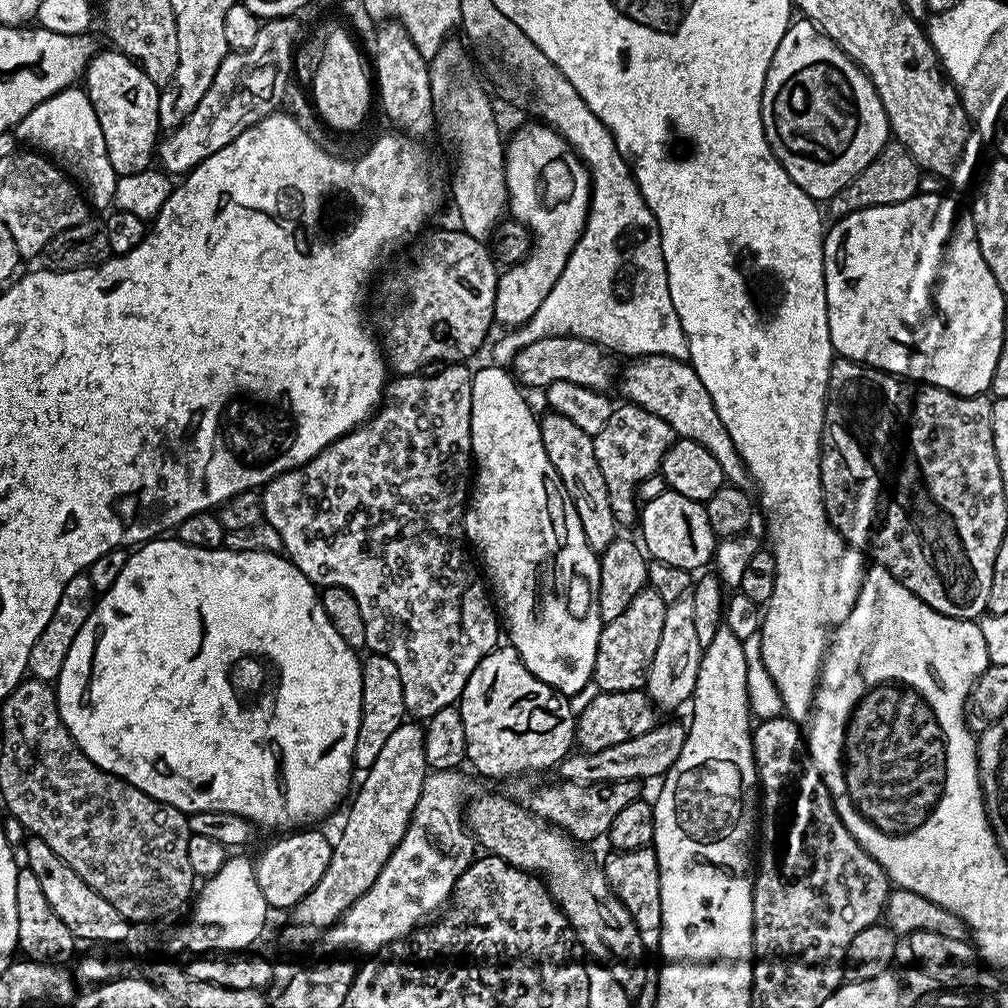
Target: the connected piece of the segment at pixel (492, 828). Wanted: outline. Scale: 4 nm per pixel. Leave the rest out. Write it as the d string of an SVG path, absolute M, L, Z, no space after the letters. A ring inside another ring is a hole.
M480 796L475 800L476 797L466 808L466 823L473 837L483 847L485 844L491 855L545 881L548 892L576 931L581 949L614 974L628 997L637 996L650 974L644 961L646 949L630 910L614 894L603 867L599 863L591 864L580 853L581 845L577 841L561 828L538 818L525 805L523 808L506 796Z

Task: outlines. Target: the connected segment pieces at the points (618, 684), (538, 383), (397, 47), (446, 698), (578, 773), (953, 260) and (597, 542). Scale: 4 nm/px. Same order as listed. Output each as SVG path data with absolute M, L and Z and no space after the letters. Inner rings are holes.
M645 586L630 602L630 606L626 606L626 610L622 610L622 614L614 618L614 622L601 627L598 654L592 671L592 680L598 684L601 692L635 692L645 687L648 667L650 662L654 662L654 653L658 650L662 622L666 618L667 609L668 605L662 602L662 598L658 598L658 594L654 594L652 588Z
M551 336L521 349L513 358L510 368L525 389L547 390L554 382L574 382L595 392L607 393L608 387L614 384L611 359L613 357L594 340L583 340L577 336Z
M386 20L379 25L376 32L376 68L374 64L374 88L378 93L378 104L384 107L384 112L388 115L388 120L392 124L397 124L401 133L413 138L420 138L423 132L433 131L434 109L432 107L432 87L430 86L429 61L422 58L418 46L406 34L406 30L399 20Z
M457 362L441 367L441 372L436 372L433 376L424 376L428 374L413 374L410 376L400 376L396 381L389 383L386 388L386 395L382 400L382 407L375 414L368 417L363 424L352 432L348 432L342 438L338 438L330 446L320 449L320 453L316 455L310 462L306 462L301 468L295 468L289 472L284 472L280 476L274 477L269 484L264 485L260 492L261 504L264 507L264 520L268 524L278 530L281 539L283 551L290 557L292 565L298 570L302 570L302 574L306 574L306 578L311 584L325 588L345 588L350 590L350 594L354 594L354 598L358 602L358 606L362 610L362 622L366 622L366 648L369 653L377 656L385 656L390 658L390 662L394 662L394 666L398 666L398 678L402 678L402 698L404 699L404 710L409 717L427 718L438 714L438 710L453 707L459 701L462 690L466 686L466 682L470 678L470 674L474 674L474 666L478 666L478 662L482 662L482 658L486 658L486 654L490 654L492 649L497 647L499 638L502 636L502 624L498 619L497 609L494 607L493 597L490 595L489 585L486 583L485 577L482 575L481 569L478 567L477 561L474 559L473 553L470 551L470 545L464 535L464 509L468 503L470 495L470 473L474 468L472 459L472 439L470 438L470 410L472 409L472 374L473 369L467 363Z
M672 720L669 724L657 723L655 728L646 730L646 734L638 734L638 738L630 738L626 742L618 742L618 746L606 746L606 750L597 752L573 751L564 757L558 765L558 772L565 780L574 780L579 784L593 784L603 780L639 780L647 782L651 776L663 777L664 773L678 762L678 754L682 754L682 746L686 746L687 727L683 723Z
M920 192L906 202L894 202L890 206L870 206L849 216L841 216L833 224L836 225L833 228L831 225L824 237L824 285L833 353L837 357L853 360L856 364L867 364L868 367L877 368L880 372L888 372L891 376L945 388L959 396L979 396L987 393L992 387L994 370L1002 354L1002 342L1006 339L1004 332L1006 293L998 286L994 274L990 274L986 258L982 258L971 211L964 209L963 212L948 194Z
M551 410L539 417L542 446L546 446L546 458L558 470L558 478L562 478L562 486L566 486L566 494L570 494L570 502L574 502L574 510L578 510L578 522L582 522L582 534L586 534L586 542L597 554L606 550L610 542L618 535L618 525L610 508L605 479L599 460L594 454L593 436L586 434L582 426L574 426L570 418Z

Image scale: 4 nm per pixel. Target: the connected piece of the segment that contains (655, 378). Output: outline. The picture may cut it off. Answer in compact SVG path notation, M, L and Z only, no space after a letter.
M641 356L629 359L625 364L628 365L625 366L624 373L621 376L619 373L618 376L618 388L620 384L621 390L624 391L623 399L629 404L634 404L641 407L642 410L650 411L658 418L662 418L662 421L673 428L679 439L693 440L706 446L706 450L710 450L710 454L714 454L718 466L722 466L725 481L731 487L747 489L750 484L750 477L742 462L742 454L738 454L738 450L734 446L734 438L730 438L726 426L722 426L722 418L718 418L718 410L714 410L714 398L710 398L710 390L706 390L706 386L702 386L702 378L698 378L698 374L692 369L691 363L669 356Z

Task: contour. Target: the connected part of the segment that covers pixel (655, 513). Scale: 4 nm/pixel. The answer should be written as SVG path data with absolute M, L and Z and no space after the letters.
M664 491L639 509L638 529L644 535L643 547L653 560L670 562L670 566L682 566L697 570L713 559L718 537L710 530L706 510L699 500L682 498L677 492Z

